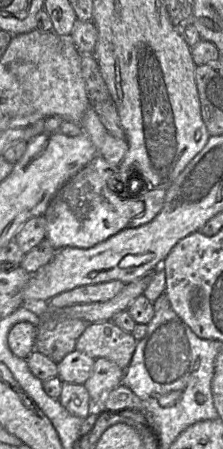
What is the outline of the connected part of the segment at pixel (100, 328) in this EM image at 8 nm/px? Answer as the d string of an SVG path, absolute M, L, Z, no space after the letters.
M112 321L91 323L76 342L75 349L94 358L105 358L126 370L137 346L137 340Z

